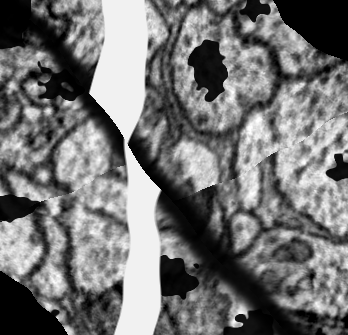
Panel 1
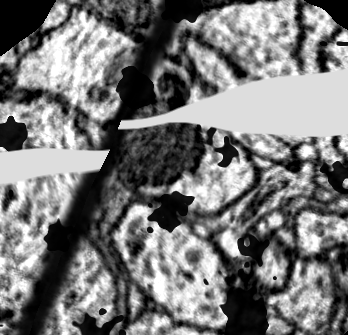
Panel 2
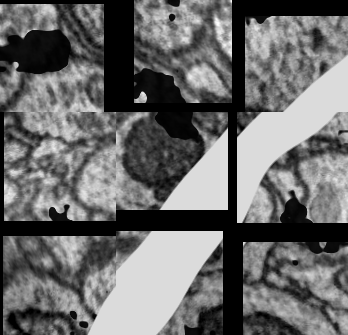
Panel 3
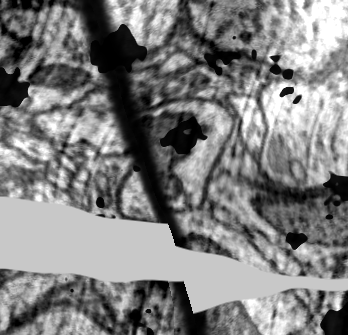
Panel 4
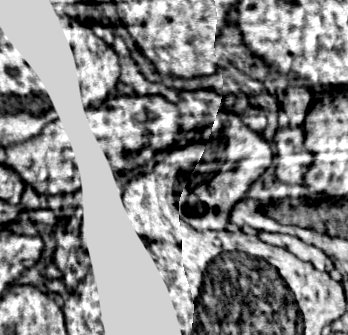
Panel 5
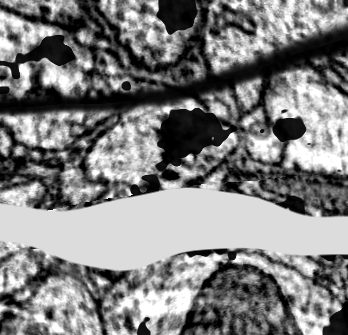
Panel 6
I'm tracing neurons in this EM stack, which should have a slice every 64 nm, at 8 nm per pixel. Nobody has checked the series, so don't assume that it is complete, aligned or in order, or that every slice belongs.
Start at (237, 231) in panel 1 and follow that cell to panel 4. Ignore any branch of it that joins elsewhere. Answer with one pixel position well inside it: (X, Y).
(249, 113)

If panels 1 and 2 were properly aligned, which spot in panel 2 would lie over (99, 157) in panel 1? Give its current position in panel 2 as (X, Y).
(213, 169)

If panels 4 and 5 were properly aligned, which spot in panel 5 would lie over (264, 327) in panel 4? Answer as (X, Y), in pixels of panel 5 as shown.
(307, 305)

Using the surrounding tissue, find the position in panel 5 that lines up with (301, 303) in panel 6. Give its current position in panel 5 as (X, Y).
(298, 285)

